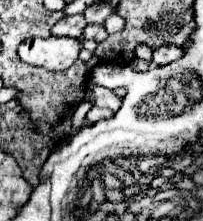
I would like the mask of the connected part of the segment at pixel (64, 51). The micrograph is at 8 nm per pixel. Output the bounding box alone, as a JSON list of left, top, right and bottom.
[18,37,80,69]

